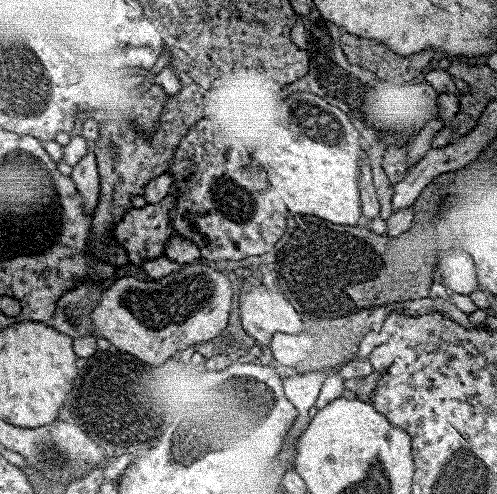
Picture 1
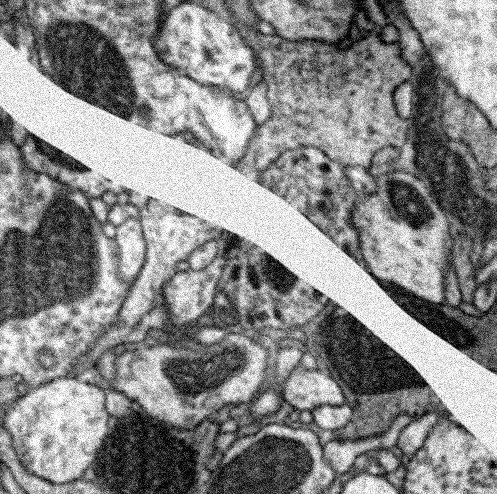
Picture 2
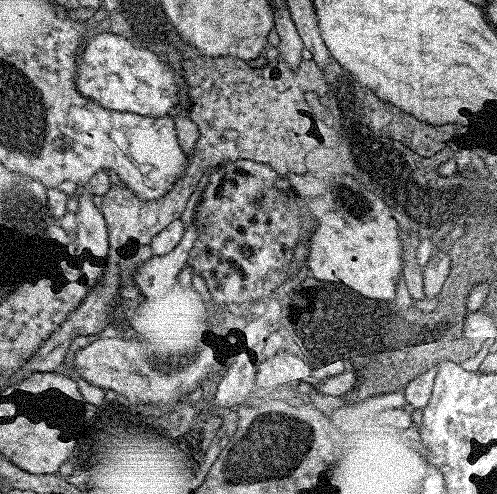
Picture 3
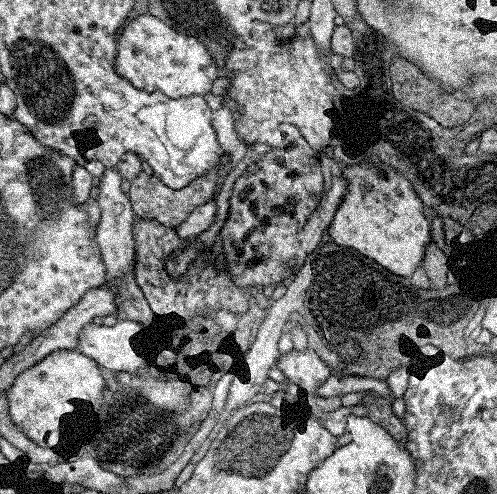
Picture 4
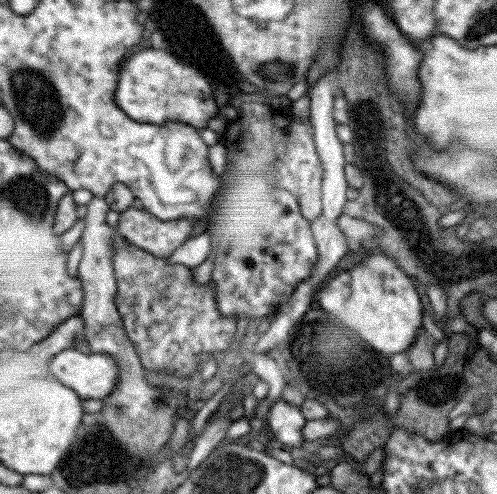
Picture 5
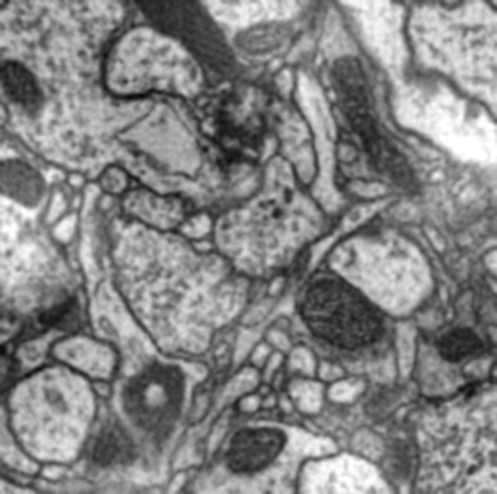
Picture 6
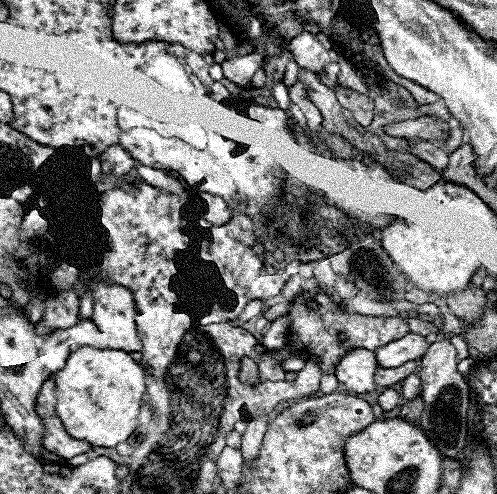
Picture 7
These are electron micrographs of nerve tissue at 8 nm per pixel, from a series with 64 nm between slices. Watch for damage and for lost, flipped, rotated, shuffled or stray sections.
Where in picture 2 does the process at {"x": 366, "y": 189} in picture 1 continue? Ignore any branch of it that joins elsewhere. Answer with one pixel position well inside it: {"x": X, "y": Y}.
{"x": 453, "y": 298}

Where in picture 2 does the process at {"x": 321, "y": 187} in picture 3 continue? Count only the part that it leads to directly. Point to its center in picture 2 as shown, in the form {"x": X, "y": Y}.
{"x": 363, "y": 183}

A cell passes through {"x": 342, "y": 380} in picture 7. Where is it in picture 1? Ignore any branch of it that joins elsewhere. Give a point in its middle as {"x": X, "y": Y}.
{"x": 263, "y": 313}

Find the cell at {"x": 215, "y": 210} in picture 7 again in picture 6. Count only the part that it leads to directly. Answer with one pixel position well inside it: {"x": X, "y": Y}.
{"x": 199, "y": 226}

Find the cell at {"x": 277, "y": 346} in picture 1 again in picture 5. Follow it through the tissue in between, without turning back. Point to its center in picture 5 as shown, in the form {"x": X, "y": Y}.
{"x": 327, "y": 428}

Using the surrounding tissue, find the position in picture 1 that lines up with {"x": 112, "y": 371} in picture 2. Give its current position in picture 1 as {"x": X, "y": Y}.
{"x": 77, "y": 315}

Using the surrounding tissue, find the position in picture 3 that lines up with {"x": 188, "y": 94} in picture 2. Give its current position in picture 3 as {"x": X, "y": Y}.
{"x": 106, "y": 126}

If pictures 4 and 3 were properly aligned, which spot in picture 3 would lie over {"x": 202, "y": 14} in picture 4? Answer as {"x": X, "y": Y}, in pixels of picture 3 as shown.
{"x": 166, "y": 29}

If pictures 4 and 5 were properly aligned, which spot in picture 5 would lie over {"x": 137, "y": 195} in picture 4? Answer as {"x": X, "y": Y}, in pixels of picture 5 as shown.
{"x": 124, "y": 226}

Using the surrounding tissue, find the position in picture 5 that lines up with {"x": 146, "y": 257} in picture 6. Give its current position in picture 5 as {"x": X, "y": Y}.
{"x": 145, "y": 278}

